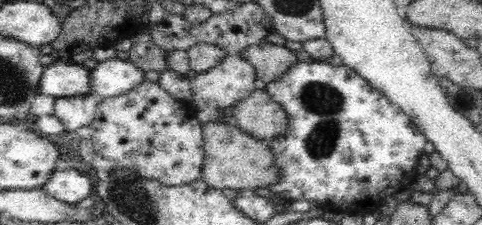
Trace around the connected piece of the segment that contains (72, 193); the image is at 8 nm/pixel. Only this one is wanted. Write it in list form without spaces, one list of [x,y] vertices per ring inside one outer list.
[[[59,167],[54,169],[54,173],[40,187],[40,190],[62,203],[78,203],[90,196],[93,185],[90,185],[88,179],[82,173],[78,173],[76,169]]]

